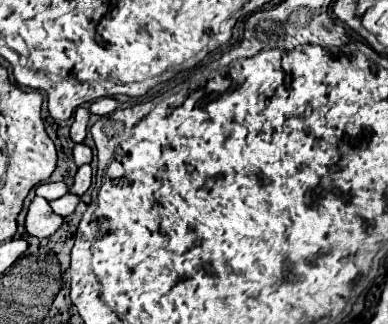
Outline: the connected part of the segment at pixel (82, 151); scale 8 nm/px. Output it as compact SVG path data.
M84 143L76 145L76 147L74 147L74 163L76 163L76 167L82 167L82 165L86 165L86 163L90 163L90 161L92 161L92 151L90 151L90 147L86 147Z

